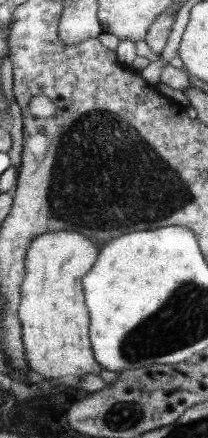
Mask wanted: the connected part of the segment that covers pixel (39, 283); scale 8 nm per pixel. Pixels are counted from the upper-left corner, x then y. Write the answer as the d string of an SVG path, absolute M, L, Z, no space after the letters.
M50 232L38 236L26 259L29 269L26 282L23 284L21 306L22 322L25 325L25 343L29 364L36 377L53 379L75 374L84 376L88 373L102 372L102 364L98 362L91 336L92 314L85 293L85 278L92 272L100 259L102 248L90 236L78 232Z

